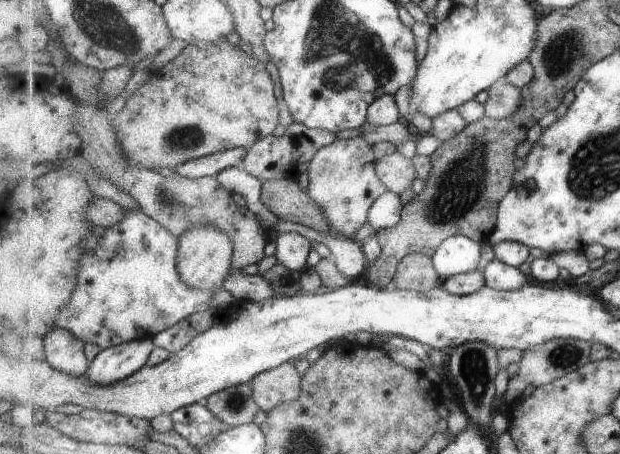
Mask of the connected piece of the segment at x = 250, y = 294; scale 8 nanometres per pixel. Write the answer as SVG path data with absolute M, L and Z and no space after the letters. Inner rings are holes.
M235 270L229 275L224 287L238 301L263 302L276 295L275 289L272 287L272 282L268 281L262 273L249 275Z

